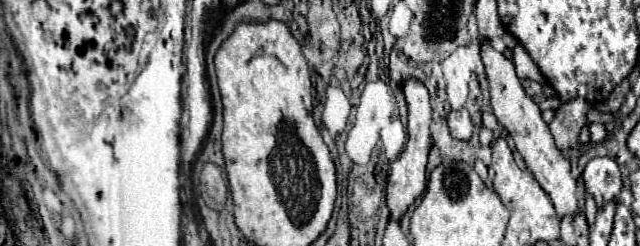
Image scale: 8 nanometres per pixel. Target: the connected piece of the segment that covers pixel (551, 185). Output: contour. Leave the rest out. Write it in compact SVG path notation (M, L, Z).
M489 39L481 41L481 59L487 75L487 85L489 85L489 101L491 109L497 117L497 121L507 129L507 133L513 137L517 151L523 155L529 171L537 179L537 183L543 187L543 191L549 195L549 199L555 205L555 211L559 217L565 215L575 215L581 207L575 197L577 181L571 175L571 165L569 161L561 155L561 151L555 147L553 135L549 133L547 123L541 117L541 111L537 103L525 93L521 79L515 73L515 65L511 59L507 59L501 51L497 51Z

